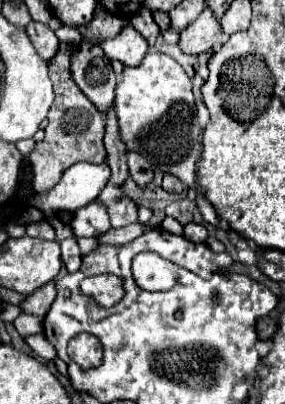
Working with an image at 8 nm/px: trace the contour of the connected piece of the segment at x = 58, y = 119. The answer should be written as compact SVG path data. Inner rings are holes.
M61 43L57 55L49 61L49 77L53 81L55 91L55 103L49 109L49 125L45 127L45 139L35 145L33 153L29 155L31 167L33 167L33 189L37 193L51 189L59 183L63 171L71 167L73 163L87 161L87 163L103 163L105 161L105 145L103 145L103 113L85 97L85 93L77 87L77 83L71 77L69 71L69 59L71 59L71 45Z

